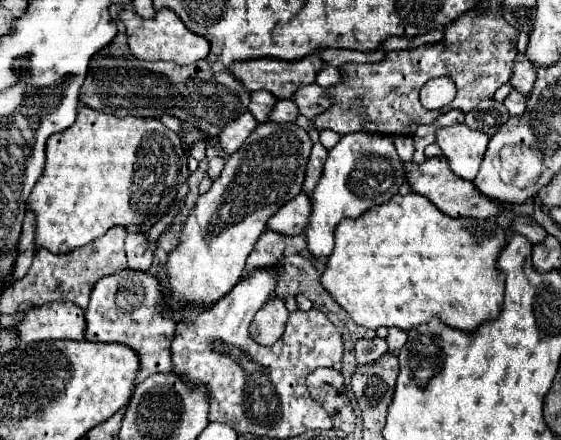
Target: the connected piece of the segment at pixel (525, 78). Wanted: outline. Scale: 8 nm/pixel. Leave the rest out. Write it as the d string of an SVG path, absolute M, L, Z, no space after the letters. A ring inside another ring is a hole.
M517 53L513 77L511 77L509 83L511 83L515 89L519 89L521 93L529 95L529 91L533 89L535 79L537 79L537 67L533 67L533 63L529 63L529 57L527 57L525 53Z

